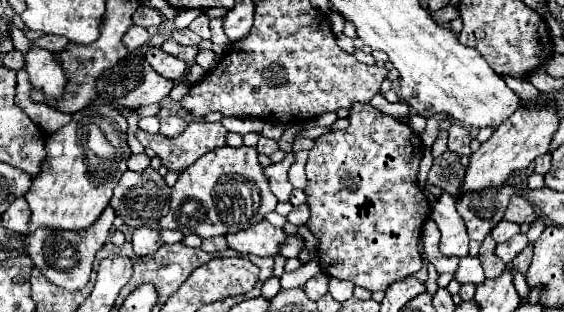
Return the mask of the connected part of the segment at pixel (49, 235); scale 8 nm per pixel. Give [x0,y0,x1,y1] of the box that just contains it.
[25,206,115,290]

